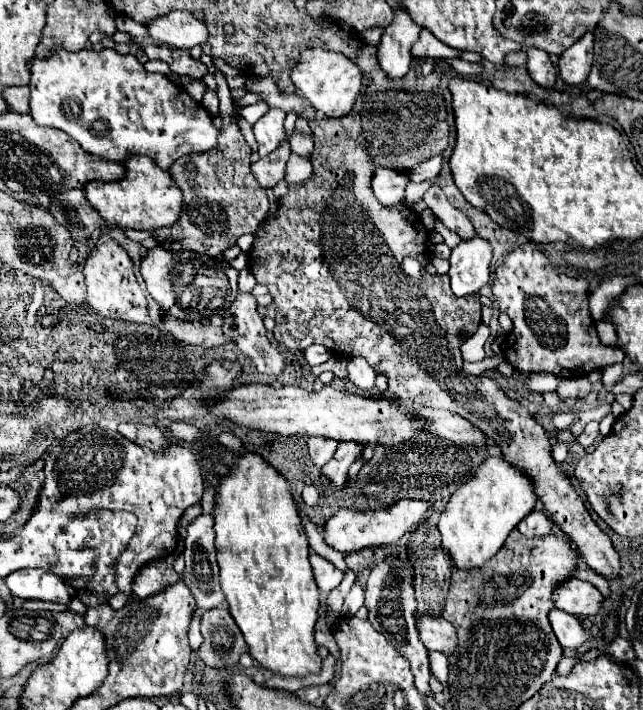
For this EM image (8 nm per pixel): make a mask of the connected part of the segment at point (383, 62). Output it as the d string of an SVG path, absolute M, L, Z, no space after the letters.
M395 10L395 22L387 26L377 46L377 60L387 78L403 78L411 66L411 46L419 38L417 28L403 10Z

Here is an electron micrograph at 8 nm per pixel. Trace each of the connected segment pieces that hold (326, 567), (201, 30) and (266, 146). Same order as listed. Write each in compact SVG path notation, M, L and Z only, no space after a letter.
M311 552L309 554L309 562L311 562L311 568L313 568L313 574L315 574L315 582L317 582L317 588L321 592L331 592L335 586L341 584L343 580L343 572L337 570L331 562L327 562L325 558L321 558L319 554Z
M171 10L159 18L153 18L143 24L149 32L149 36L167 46L175 48L193 48L207 40L209 32L203 22L199 22L191 12L187 10Z
M271 108L265 116L261 116L253 124L253 134L259 144L259 156L267 156L271 150L275 150L275 146L279 146L279 142L285 140L283 122L285 122L285 112Z

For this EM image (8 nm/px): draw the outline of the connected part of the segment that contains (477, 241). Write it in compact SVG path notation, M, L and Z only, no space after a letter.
M473 238L471 242L461 242L451 252L451 290L457 296L467 296L479 292L489 284L489 264L491 246L483 238Z

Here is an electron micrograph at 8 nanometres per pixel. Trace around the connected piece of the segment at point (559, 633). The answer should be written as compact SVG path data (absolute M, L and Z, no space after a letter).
M557 608L551 610L549 622L551 622L553 632L555 632L555 636L557 636L557 640L561 642L563 648L575 650L575 648L583 646L589 640L603 638L603 632L597 626L591 626L589 630L585 630L575 616L571 616L567 612L561 612Z

